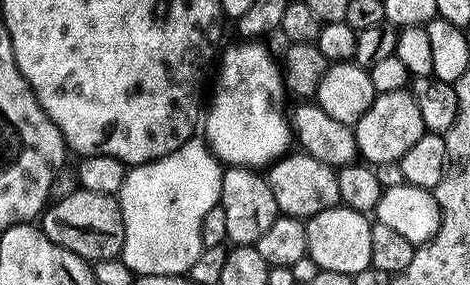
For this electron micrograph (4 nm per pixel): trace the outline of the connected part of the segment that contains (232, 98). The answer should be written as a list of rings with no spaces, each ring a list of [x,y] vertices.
[[[240,44],[244,45],[224,53],[220,86],[213,91],[212,106],[209,109],[207,106],[202,117],[202,137],[225,166],[264,167],[277,160],[289,148],[288,140],[291,142],[294,136],[289,120],[280,115],[279,109],[272,102],[272,92],[276,85],[278,89],[278,81],[272,78],[268,53],[260,46],[263,44]]]

